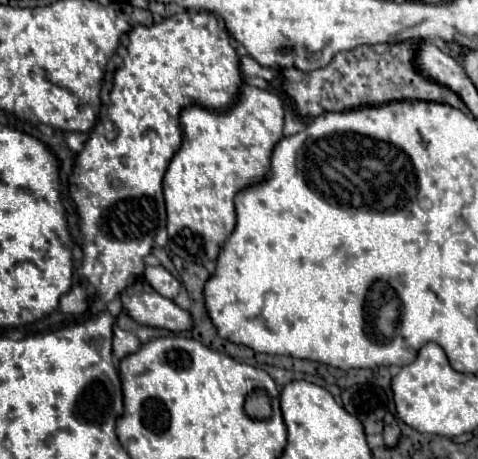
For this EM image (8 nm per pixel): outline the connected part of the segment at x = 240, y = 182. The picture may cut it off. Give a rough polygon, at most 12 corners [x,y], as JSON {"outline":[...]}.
{"outline":[[274,93],[180,113],[168,247],[214,263],[284,137]]}

